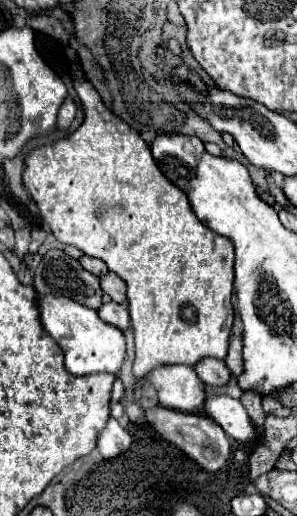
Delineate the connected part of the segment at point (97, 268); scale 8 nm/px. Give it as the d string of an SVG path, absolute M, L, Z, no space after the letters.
M82 256L82 258L80 258L80 264L82 264L88 272L92 272L94 276L98 276L98 278L102 278L104 274L108 274L108 266L104 266L104 262L98 260L98 258Z

